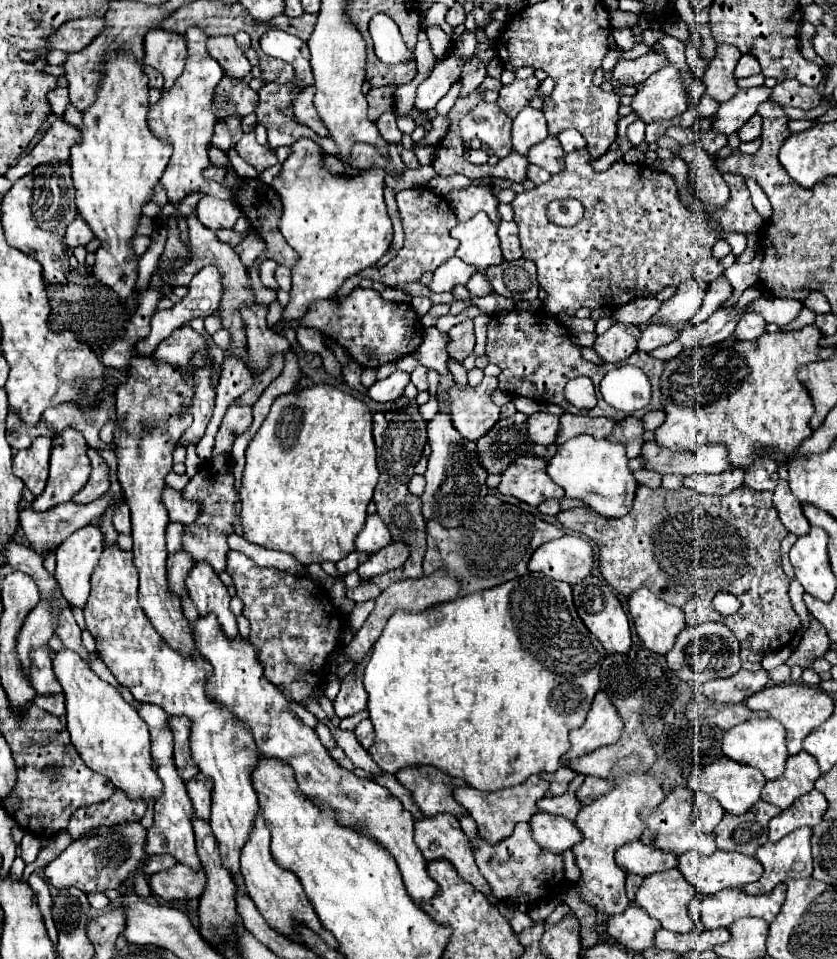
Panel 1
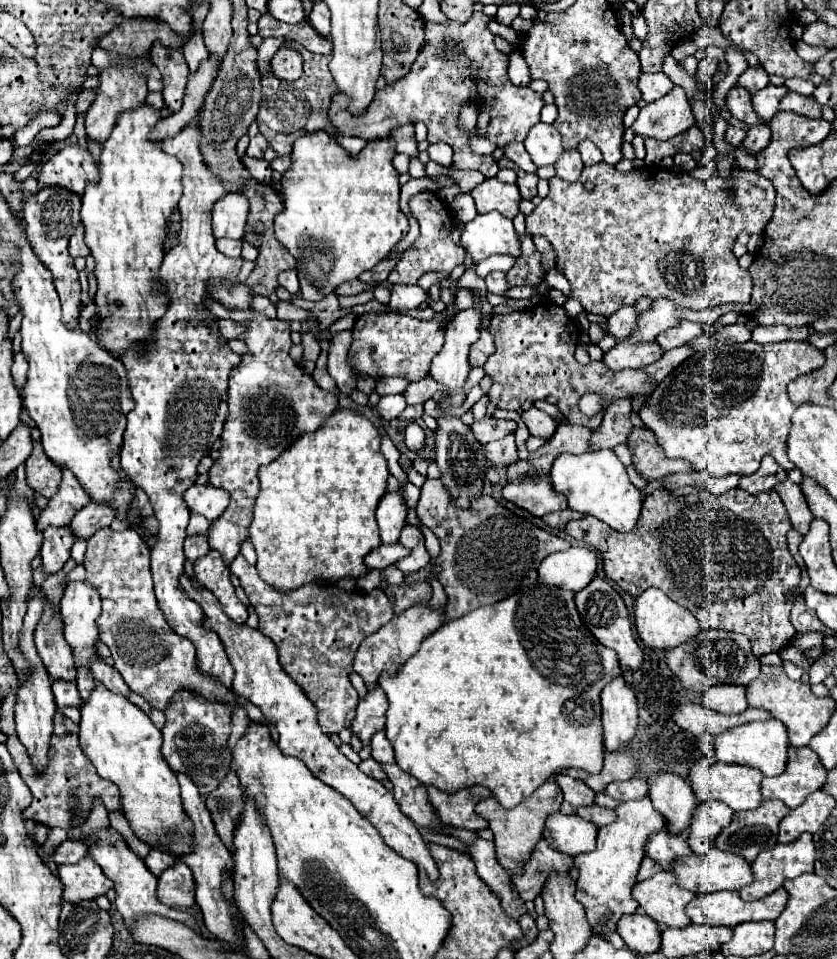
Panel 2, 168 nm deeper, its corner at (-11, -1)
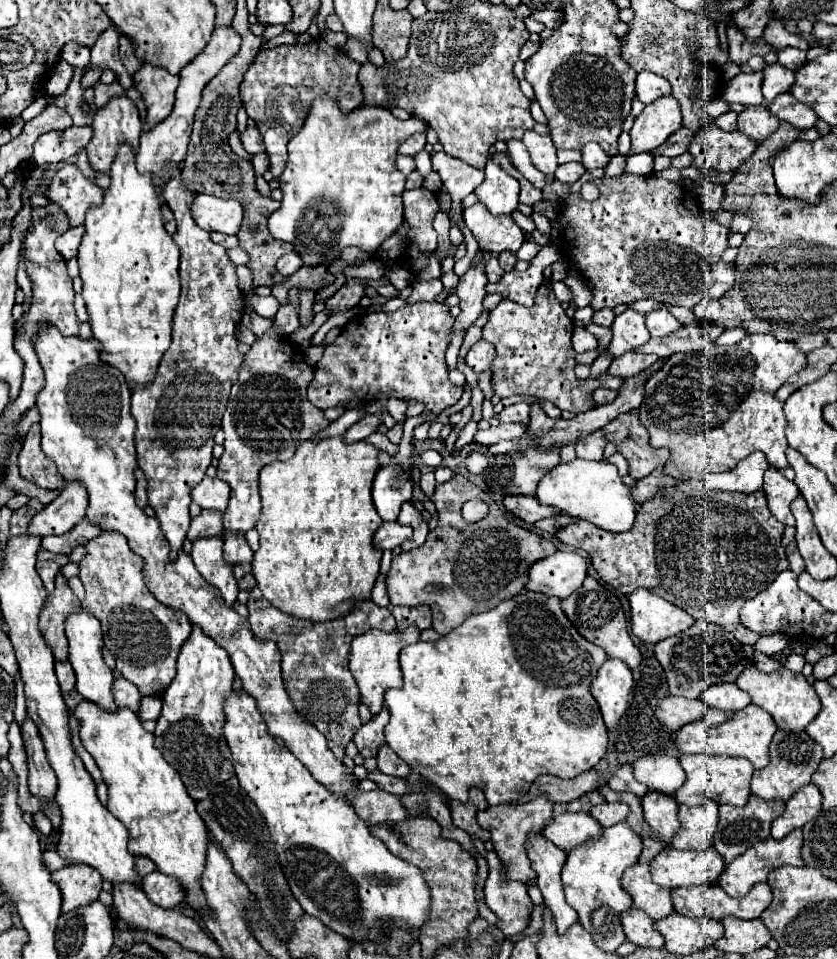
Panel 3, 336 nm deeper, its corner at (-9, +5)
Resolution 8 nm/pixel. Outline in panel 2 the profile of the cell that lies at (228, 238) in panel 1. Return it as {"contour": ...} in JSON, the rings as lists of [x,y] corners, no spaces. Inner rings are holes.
{"contour":[[[217,239],[217,249],[219,249],[223,255],[239,257],[239,255],[241,255],[241,241],[233,241],[233,239]]]}

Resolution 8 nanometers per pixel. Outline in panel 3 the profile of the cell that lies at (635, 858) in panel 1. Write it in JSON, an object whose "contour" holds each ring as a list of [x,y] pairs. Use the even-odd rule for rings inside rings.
{"contour":[[[649,791],[641,797],[641,807],[645,821],[651,825],[653,833],[665,843],[669,843],[673,833],[679,829],[677,801],[669,795],[659,795],[659,791]]]}

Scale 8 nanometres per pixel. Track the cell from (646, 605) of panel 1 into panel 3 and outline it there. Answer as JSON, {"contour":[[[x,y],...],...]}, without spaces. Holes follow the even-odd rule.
{"contour":[[[647,589],[629,595],[631,631],[643,643],[659,643],[671,635],[689,629],[695,619],[673,603],[657,597]]]}

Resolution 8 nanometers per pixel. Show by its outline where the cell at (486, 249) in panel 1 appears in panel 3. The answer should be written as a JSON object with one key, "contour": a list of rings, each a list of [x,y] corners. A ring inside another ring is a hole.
{"contour":[[[475,203],[465,209],[465,223],[475,235],[481,249],[491,253],[519,251],[525,241],[525,233],[513,221],[511,215],[491,215],[483,203]]]}

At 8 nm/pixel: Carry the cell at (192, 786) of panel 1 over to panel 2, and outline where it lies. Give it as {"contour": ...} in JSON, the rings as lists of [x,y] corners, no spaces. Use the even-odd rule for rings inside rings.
{"contour":[[[229,771],[229,775],[223,777],[219,787],[207,795],[205,803],[211,811],[219,839],[229,849],[229,837],[233,837],[233,817],[237,817],[237,809],[241,809],[241,785],[235,771]]]}

